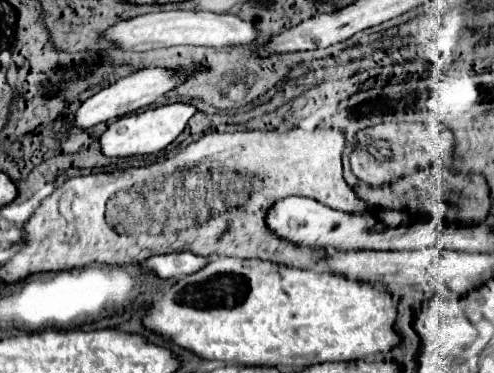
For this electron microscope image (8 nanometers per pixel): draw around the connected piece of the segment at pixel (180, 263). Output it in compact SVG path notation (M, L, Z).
M191 252L179 254L165 254L165 256L151 256L149 260L141 262L139 268L143 274L155 274L157 278L183 278L187 274L197 272L207 264L207 258L195 256Z

